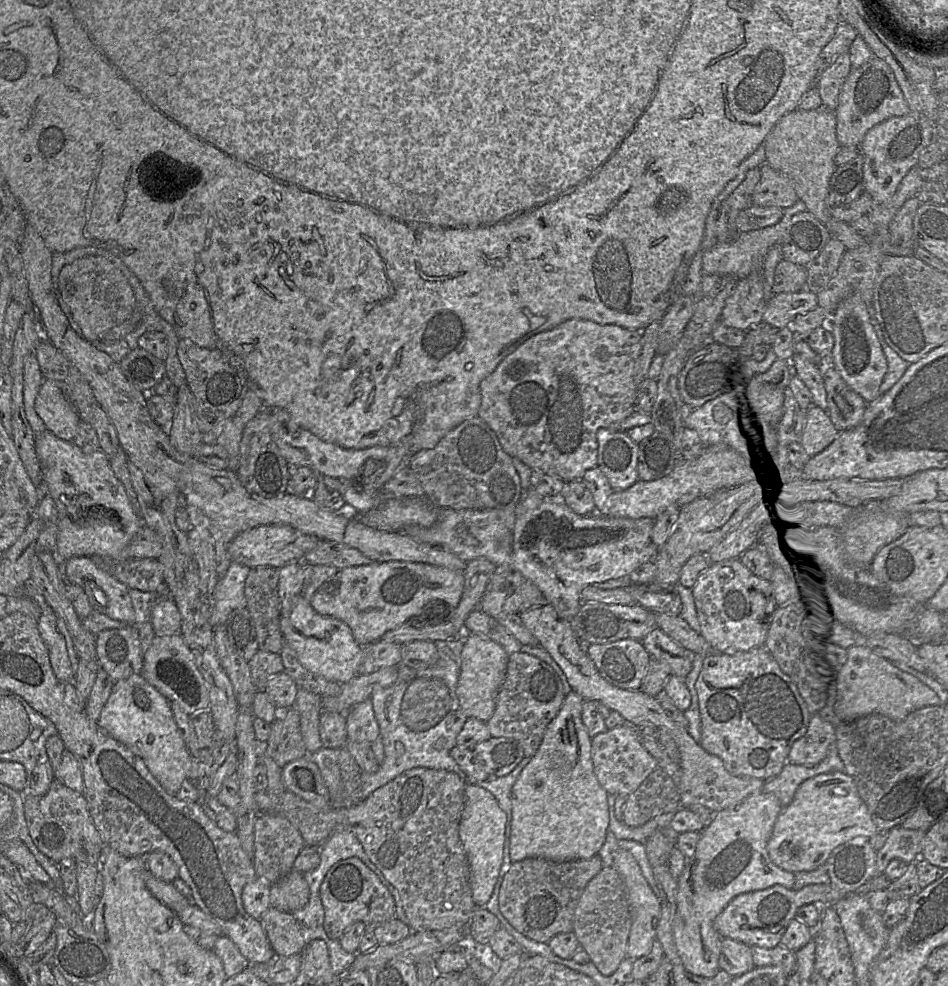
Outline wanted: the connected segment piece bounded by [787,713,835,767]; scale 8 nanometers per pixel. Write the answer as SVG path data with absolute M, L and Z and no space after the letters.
M818 713L812 714L806 733L793 743L787 762L815 766L826 757L832 744L835 744L835 727Z

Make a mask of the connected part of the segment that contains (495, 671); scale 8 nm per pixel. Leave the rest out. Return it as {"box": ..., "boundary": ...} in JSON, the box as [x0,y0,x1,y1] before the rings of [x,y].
{"box":[456,634,509,722],"boundary":[[[468,634],[461,653],[461,667],[456,686],[460,709],[469,718],[487,722],[493,715],[496,698],[504,681],[509,655],[504,648],[478,634]]]}

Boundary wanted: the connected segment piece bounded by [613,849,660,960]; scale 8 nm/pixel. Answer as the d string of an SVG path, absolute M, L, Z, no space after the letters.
M616 849L613 854L613 866L623 880L632 916L632 925L627 944L627 958L637 960L651 951L652 945L656 940L656 926L660 915L659 901L643 876L637 861L629 851Z

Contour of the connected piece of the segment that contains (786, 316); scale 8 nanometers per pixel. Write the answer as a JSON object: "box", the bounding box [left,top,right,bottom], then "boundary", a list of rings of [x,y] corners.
{"box":[762,288,817,330],"boundary":[[[806,288],[778,293],[766,302],[762,321],[780,330],[793,322],[797,315],[806,314],[817,306],[817,293]]]}

